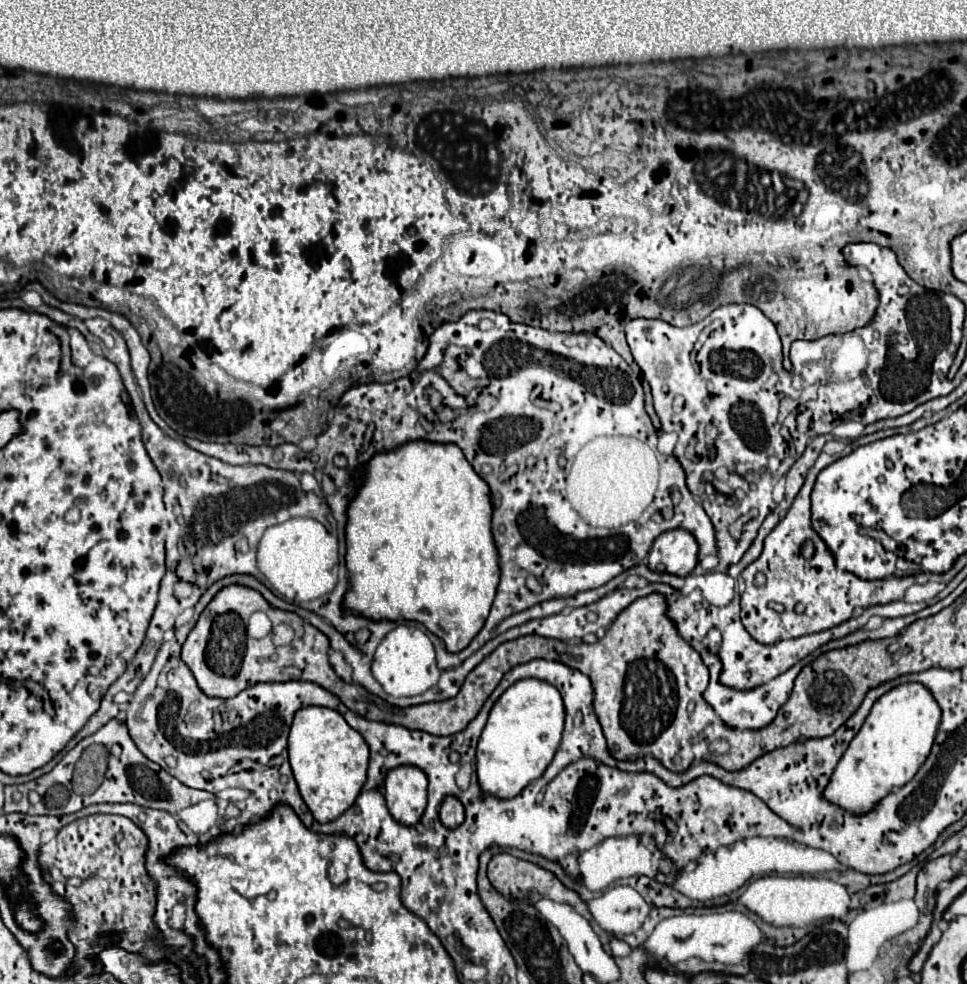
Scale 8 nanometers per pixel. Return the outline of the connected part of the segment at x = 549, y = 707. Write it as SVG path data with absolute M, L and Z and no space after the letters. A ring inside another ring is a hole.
M536 678L514 682L490 710L486 728L476 748L478 784L496 798L514 798L530 782L540 778L552 762L564 728L564 704L560 692Z

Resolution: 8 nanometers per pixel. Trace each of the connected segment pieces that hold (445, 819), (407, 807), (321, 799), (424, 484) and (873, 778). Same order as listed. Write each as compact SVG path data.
M450 796L440 806L440 820L446 828L458 828L464 822L464 806L458 798Z
M398 766L388 772L384 796L392 818L402 826L416 826L426 808L428 778L420 768Z
M308 706L296 712L288 738L288 754L300 794L320 824L342 816L366 782L368 744L332 708Z
M408 442L396 450L376 454L364 470L364 484L358 488L358 496L352 500L348 508L348 524L346 524L346 566L350 572L350 590L344 598L344 606L356 614L374 618L374 620L416 620L424 624L432 634L444 640L448 652L464 650L472 638L482 630L486 616L490 612L492 600L496 596L496 588L500 582L500 568L498 568L498 552L494 546L492 530L492 502L488 484L474 472L474 468L464 458L462 450L456 444L432 444L432 442Z
M902 684L886 692L872 706L860 732L852 738L840 762L836 764L824 798L856 816L862 816L878 804L892 788L904 786L914 778L930 748L940 724L940 708L922 684Z

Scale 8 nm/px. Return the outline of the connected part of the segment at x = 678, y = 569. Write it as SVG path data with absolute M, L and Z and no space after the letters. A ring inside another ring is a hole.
M670 530L656 538L648 552L648 568L652 572L668 572L686 576L698 564L698 544L686 530Z

